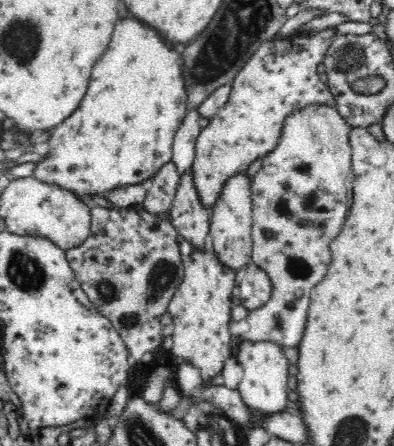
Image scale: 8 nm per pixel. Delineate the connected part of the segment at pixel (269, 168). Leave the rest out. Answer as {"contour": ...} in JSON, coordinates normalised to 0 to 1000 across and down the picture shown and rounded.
{"contour":[[[779,235],[759,249],[728,258],[716,303],[703,321],[698,334],[688,343],[678,343],[675,352],[665,357],[665,372],[645,392],[637,408],[640,428],[640,583],[668,608],[678,610],[690,630],[690,655],[683,675],[645,695],[632,695],[629,706],[619,713],[614,724],[622,735],[614,740],[607,758],[612,765],[685,765],[716,778],[756,778],[759,767],[766,762],[774,726],[779,720],[779,704],[784,693],[784,661],[810,630],[820,630],[820,621],[830,617],[835,603],[835,585],[840,585],[840,540],[850,536],[850,527],[865,518],[865,509],[876,504],[881,491],[881,469],[886,469],[886,453],[891,451],[891,428],[876,417],[876,401],[891,386],[891,348],[893,334],[886,316],[886,298],[896,285],[871,267],[871,260],[858,251],[850,240],[840,235]]]}

